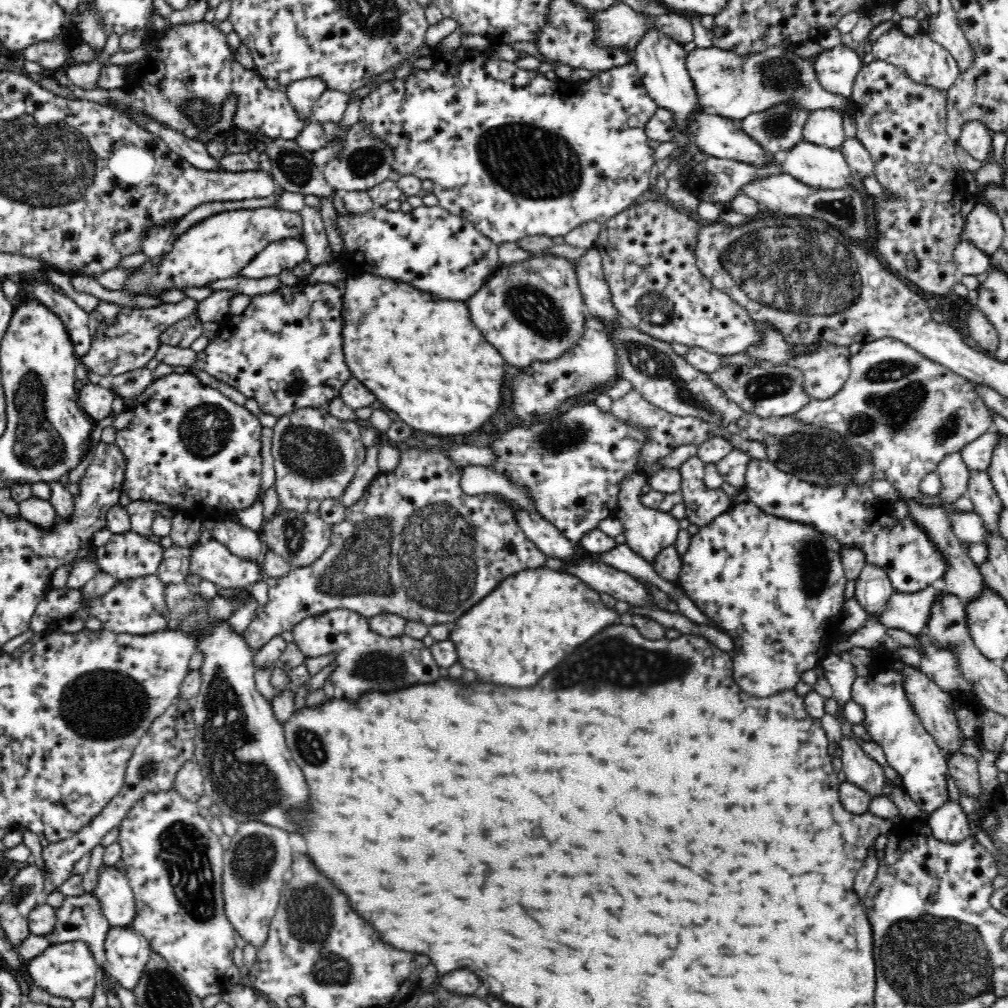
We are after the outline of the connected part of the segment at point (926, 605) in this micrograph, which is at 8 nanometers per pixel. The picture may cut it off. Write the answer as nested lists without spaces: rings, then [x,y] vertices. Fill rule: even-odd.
[[[930,585],[915,593],[896,592],[888,600],[886,609],[880,612],[880,621],[887,628],[900,628],[906,632],[918,635],[928,624],[928,616],[933,605],[945,593]]]

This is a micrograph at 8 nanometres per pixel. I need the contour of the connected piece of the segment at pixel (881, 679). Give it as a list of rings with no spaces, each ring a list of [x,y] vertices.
[[[874,666],[868,676],[856,676],[852,684],[852,700],[864,709],[862,725],[872,742],[882,747],[889,766],[901,776],[904,792],[918,808],[930,814],[945,805],[949,801],[947,758],[910,704],[904,692],[903,674],[899,670]]]

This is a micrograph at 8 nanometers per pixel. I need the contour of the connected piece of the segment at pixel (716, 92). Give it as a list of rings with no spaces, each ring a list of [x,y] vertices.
[[[714,46],[696,48],[687,54],[687,68],[696,85],[700,108],[737,123],[782,102],[793,102],[810,113],[826,108],[844,113],[849,108],[848,98],[822,88],[814,73],[815,62],[800,58],[790,47],[774,46],[752,56],[739,56]]]

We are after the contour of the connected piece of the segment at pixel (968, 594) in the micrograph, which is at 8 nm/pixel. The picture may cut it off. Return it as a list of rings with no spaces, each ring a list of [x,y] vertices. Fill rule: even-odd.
[[[907,500],[909,519],[913,520],[932,541],[934,547],[942,555],[945,560],[944,582],[946,582],[946,590],[949,596],[955,595],[964,606],[968,602],[972,602],[974,598],[978,598],[981,592],[986,589],[985,580],[981,575],[979,565],[973,562],[964,549],[963,544],[954,535],[953,527],[950,521],[949,511],[942,505],[940,506],[921,506],[917,500]]]

